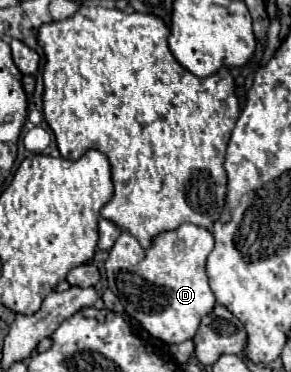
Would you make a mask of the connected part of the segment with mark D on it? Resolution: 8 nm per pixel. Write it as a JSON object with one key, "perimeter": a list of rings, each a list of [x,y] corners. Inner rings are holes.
{"perimeter":[[[183,223],[175,231],[159,233],[153,239],[151,247],[147,249],[141,247],[139,241],[129,231],[123,231],[115,241],[115,245],[109,249],[109,257],[105,261],[109,289],[119,297],[127,313],[133,315],[143,325],[143,329],[149,331],[153,337],[161,339],[167,345],[183,343],[187,339],[193,339],[201,317],[205,313],[211,313],[215,307],[215,295],[209,287],[205,273],[205,259],[211,253],[211,249],[213,249],[213,235],[205,227],[197,227],[191,223]]]}

